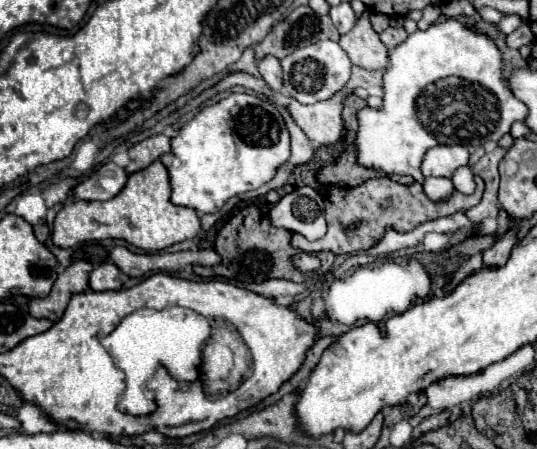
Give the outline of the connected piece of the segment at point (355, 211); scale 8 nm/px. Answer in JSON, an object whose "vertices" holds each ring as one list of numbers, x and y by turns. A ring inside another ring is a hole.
{"vertices":[[386,176,368,180,356,188,332,188,326,194,326,222,328,222,326,236,310,242,304,236,294,234,292,246,302,252,330,250,334,254,352,254,352,252,368,250,384,238,388,228,394,228,398,232,408,232,428,220,450,216,454,212,464,212,476,206,482,200,482,194,484,194,484,180,480,176,476,176,474,194,464,196,460,192,452,192,452,196,446,200,430,200,418,182,414,182,412,186,402,186,398,182,392,182],[352,218,356,218,356,228,350,228]]}

